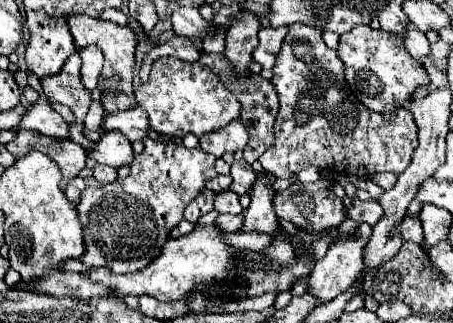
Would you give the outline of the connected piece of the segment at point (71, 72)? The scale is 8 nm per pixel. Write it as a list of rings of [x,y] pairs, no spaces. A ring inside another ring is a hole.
[[[72,53],[62,65],[60,73],[42,77],[40,83],[42,83],[42,91],[52,103],[70,107],[70,111],[74,113],[74,123],[68,123],[70,139],[90,151],[96,143],[84,135],[84,117],[88,113],[92,99],[90,99],[90,91],[86,91],[86,87],[82,87],[80,81],[80,55]]]

